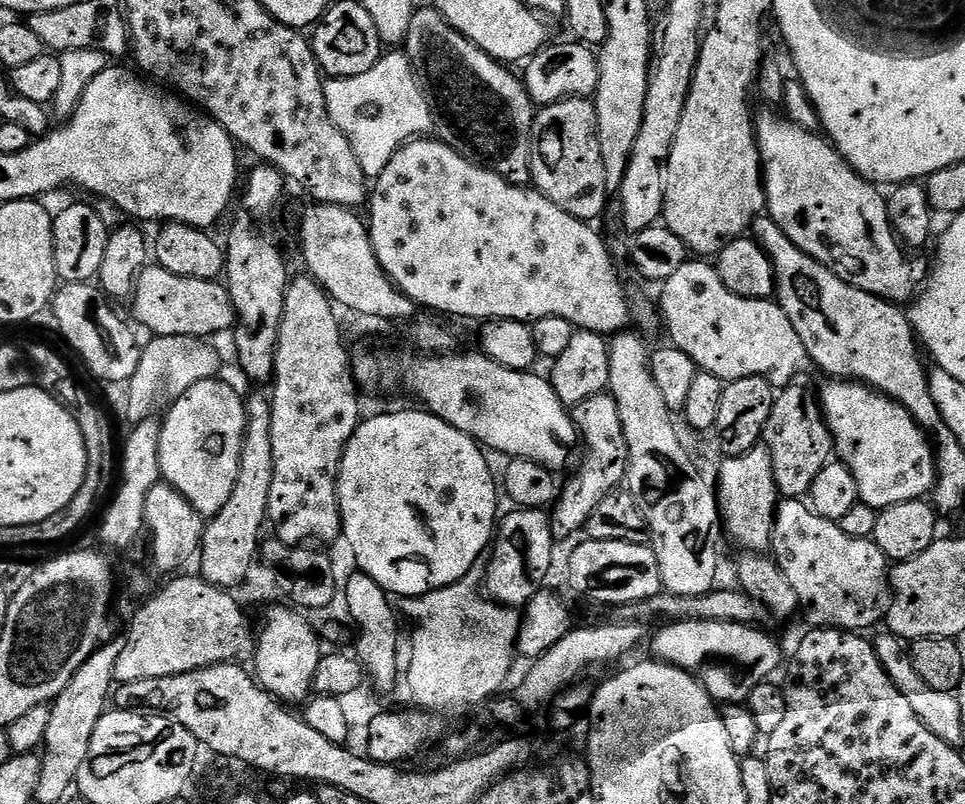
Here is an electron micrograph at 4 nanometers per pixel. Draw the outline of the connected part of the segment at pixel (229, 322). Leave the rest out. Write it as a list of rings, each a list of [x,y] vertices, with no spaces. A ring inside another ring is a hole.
[[[159,266],[143,268],[130,296],[130,305],[136,311],[136,320],[149,328],[152,336],[198,336],[213,338],[219,332],[233,327],[236,311],[230,302],[230,294],[223,283],[198,278],[182,278],[170,274]]]

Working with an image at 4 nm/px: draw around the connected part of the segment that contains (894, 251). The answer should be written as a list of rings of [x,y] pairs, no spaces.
[[[764,110],[755,117],[756,145],[760,147],[760,166],[764,181],[766,212],[772,221],[810,258],[822,262],[842,282],[858,286],[883,300],[890,300],[897,306],[904,306],[917,295],[930,271],[929,261],[907,260],[905,249],[896,239],[896,232],[888,217],[888,202],[885,193],[870,180],[864,180],[845,162],[835,144],[823,135],[808,132],[794,121]]]

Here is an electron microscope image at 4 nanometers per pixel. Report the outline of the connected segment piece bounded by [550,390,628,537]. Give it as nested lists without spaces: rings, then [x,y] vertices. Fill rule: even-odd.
[[[605,390],[594,394],[594,398],[586,398],[586,402],[578,402],[571,405],[572,421],[576,424],[576,431],[579,439],[588,449],[584,452],[584,465],[569,478],[563,481],[558,495],[551,509],[552,531],[561,537],[572,533],[579,533],[587,525],[590,514],[598,507],[598,502],[606,498],[606,494],[617,491],[625,483],[628,474],[628,447],[626,446],[626,434],[622,430],[622,418],[618,418],[618,402],[614,402],[611,392]]]

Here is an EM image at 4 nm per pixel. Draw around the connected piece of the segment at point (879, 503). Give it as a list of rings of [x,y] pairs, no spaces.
[[[855,380],[827,381],[824,389],[819,389],[818,399],[824,412],[824,420],[832,435],[832,446],[841,464],[848,468],[857,483],[859,503],[868,504],[874,509],[898,506],[898,502],[923,500],[936,487],[936,453],[929,433],[925,432],[915,418],[898,402],[882,395],[874,388]]]

